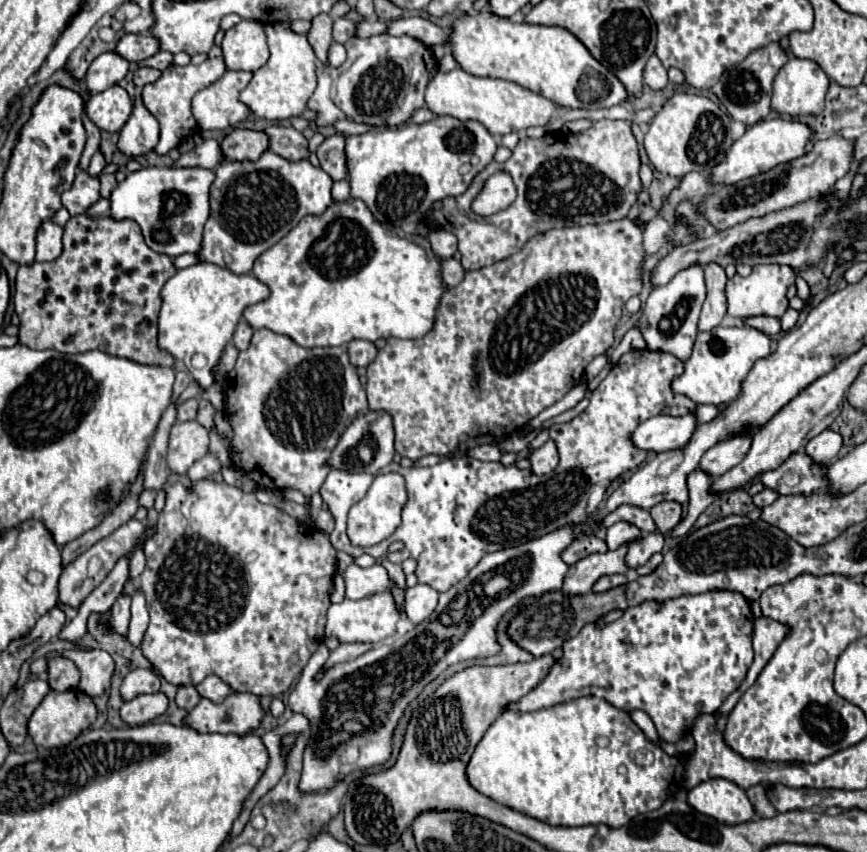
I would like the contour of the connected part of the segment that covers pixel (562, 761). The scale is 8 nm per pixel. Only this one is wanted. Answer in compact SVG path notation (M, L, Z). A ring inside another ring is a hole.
M588 696L588 698L580 698L580 700L572 700L572 702L564 702L564 704L556 704L552 708L542 708L542 710L536 710L536 712L520 712L513 710L505 710L504 714L488 728L488 732L484 734L484 738L480 740L480 744L476 746L472 758L470 758L470 764L468 764L468 780L470 784L482 792L484 796L492 798L494 802L502 804L502 806L508 806L512 810L518 810L522 814L528 814L540 822L546 822L550 826L588 826L588 824L608 824L612 828L618 828L618 826L624 826L628 824L628 820L632 820L636 814L642 814L642 812L650 812L654 808L660 808L666 798L672 794L672 784L680 784L682 780L682 766L680 766L680 760L676 756L668 756L660 746L656 746L654 742L646 740L644 732L632 722L632 718L628 716L628 712L620 710L620 708L614 708L612 704L608 704L606 700L600 700L600 698L594 698L594 696ZM638 750L650 750L654 754L654 762L650 766L638 766L636 760L634 760L634 754Z

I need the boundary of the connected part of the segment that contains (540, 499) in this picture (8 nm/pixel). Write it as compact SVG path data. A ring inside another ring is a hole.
M634 350L634 352L624 354L618 360L618 364L612 366L610 374L600 382L600 386L592 392L588 408L582 414L578 414L572 422L554 424L550 428L550 436L566 436L566 448L562 448L562 460L556 466L556 470L546 476L536 476L530 470L520 470L520 468L516 468L516 464L504 466L502 462L482 462L482 460L476 460L470 456L446 458L430 468L416 468L416 466L402 468L400 464L394 464L394 462L388 464L386 472L398 472L406 478L408 502L402 510L400 528L390 536L390 540L384 540L384 542L376 544L374 548L352 546L352 542L346 536L348 510L366 496L374 476L372 474L352 474L346 470L332 470L320 488L324 502L330 506L330 512L336 518L336 528L328 536L336 550L344 550L352 558L362 556L366 552L374 558L388 558L394 564L402 562L402 552L390 554L388 546L394 540L402 540L410 558L414 558L418 562L418 566L416 566L418 582L432 586L436 592L446 592L446 588L464 580L466 574L480 562L480 558L484 554L530 542L568 522L578 524L578 522L586 520L586 516L590 516L602 502L610 482L614 478L618 478L620 474L624 474L626 470L634 470L636 466L640 466L646 460L646 452L636 448L630 442L630 436L640 426L640 422L644 422L652 416L658 416L658 414L686 416L696 410L696 404L690 398L674 394L670 390L672 378L680 376L682 370L684 370L684 364L676 356L670 356L666 352Z

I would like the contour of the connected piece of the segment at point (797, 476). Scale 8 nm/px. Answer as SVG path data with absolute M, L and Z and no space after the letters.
M796 452L780 468L762 474L760 480L766 488L784 496L808 496L810 492L826 488L824 474L826 468L814 464L804 452Z

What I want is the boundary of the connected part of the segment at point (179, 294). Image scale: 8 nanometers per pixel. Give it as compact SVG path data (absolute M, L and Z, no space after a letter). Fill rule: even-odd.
M198 262L194 266L178 270L162 288L162 308L158 316L158 346L184 362L188 372L202 388L214 384L212 368L220 360L224 346L232 340L234 328L246 306L266 300L268 286L252 274L234 274L210 262ZM196 356L204 358L204 366L198 366Z

